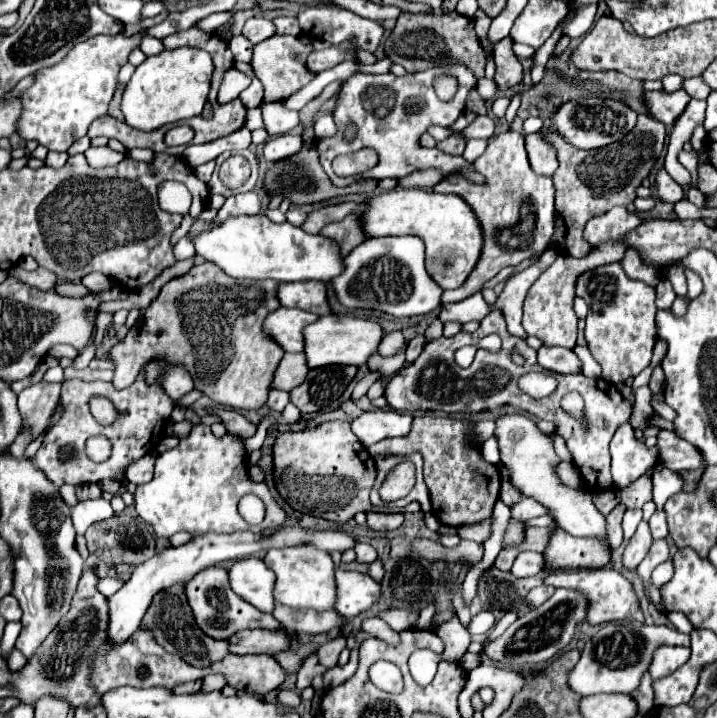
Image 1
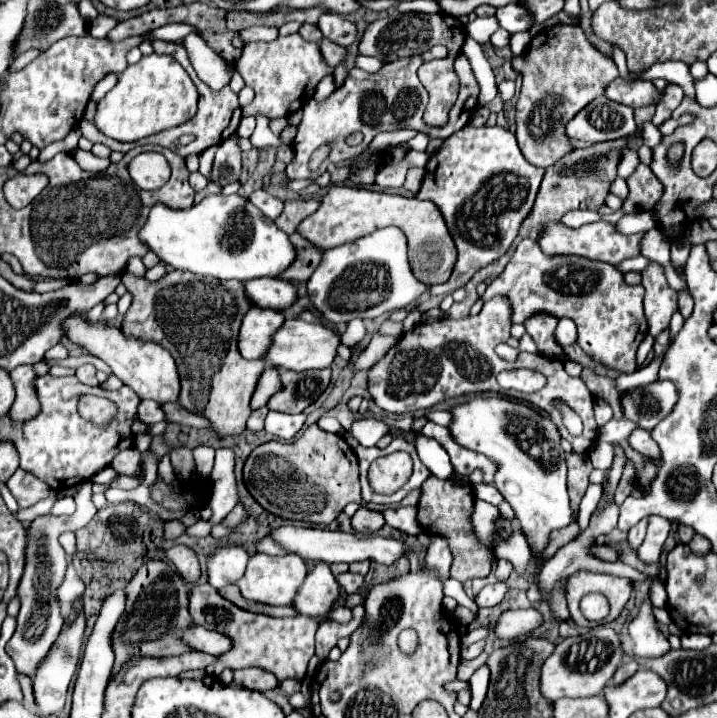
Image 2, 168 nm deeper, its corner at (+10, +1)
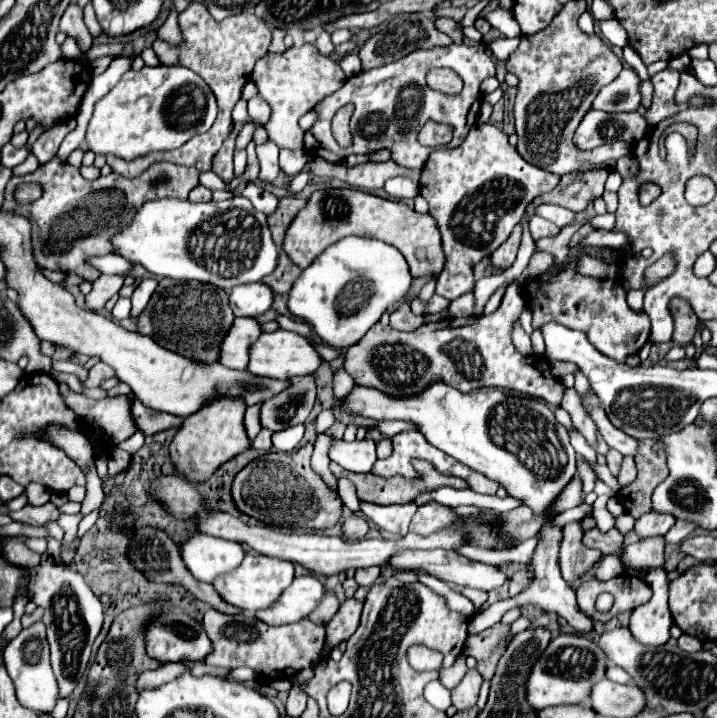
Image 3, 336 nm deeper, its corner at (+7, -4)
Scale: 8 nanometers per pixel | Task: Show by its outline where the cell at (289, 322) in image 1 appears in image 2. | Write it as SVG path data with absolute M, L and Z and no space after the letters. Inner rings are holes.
M251 307L245 313L241 321L241 329L239 329L237 347L239 347L241 357L261 359L261 355L265 355L265 347L269 347L269 339L273 331L277 331L277 327L281 327L283 321L285 317L279 311Z

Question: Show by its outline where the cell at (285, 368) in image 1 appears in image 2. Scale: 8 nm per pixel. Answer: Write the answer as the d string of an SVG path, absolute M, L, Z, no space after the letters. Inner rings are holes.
M267 367L257 383L257 389L253 393L253 399L251 399L251 409L259 409L263 405L267 405L269 397L279 391L281 387L281 381L279 381L279 371L273 371L273 367Z

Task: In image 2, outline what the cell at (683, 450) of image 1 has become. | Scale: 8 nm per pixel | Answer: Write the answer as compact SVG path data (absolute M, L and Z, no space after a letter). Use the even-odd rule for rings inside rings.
M635 429L631 435L629 435L629 445L639 451L641 455L645 457L651 457L651 459L659 459L659 451L657 451L657 443L653 443L651 439L651 433L649 431L641 431L641 429Z

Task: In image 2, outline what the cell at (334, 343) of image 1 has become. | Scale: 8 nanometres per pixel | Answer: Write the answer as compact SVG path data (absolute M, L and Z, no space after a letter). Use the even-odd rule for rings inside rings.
M289 319L285 321L273 335L271 335L271 345L267 349L267 353L263 355L263 361L269 361L271 367L275 369L287 369L287 371L309 371L309 369L325 369L333 363L335 355L337 355L337 347L339 347L339 337L317 323L305 323L299 319Z

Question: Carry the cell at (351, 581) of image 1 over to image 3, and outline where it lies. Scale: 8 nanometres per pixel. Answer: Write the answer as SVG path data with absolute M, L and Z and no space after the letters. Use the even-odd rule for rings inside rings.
M312 574L296 576L292 586L284 590L278 602L272 608L258 610L256 618L270 626L290 624L306 618L312 612L312 608L320 604L322 598L324 598L324 586L316 576Z

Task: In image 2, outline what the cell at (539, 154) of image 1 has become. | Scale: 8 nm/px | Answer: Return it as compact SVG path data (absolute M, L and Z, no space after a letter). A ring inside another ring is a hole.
M553 25L539 31L525 53L511 59L511 67L523 79L515 107L517 143L525 159L537 167L551 167L557 159L575 151L565 133L565 125L577 111L601 97L605 83L611 83L619 75L613 59L585 37L581 25Z

